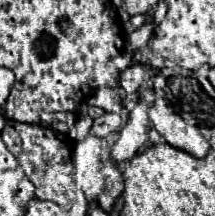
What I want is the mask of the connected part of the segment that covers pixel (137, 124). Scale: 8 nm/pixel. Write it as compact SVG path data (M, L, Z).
M144 86L142 98L130 110L128 122L120 128L118 138L110 146L112 162L130 160L140 150L140 146L148 140L148 116L146 116L148 104L150 104L150 86Z

